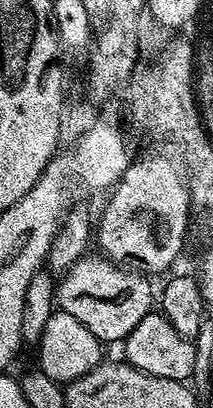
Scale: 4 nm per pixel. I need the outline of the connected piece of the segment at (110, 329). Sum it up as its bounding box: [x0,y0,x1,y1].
[57,255,153,343]

